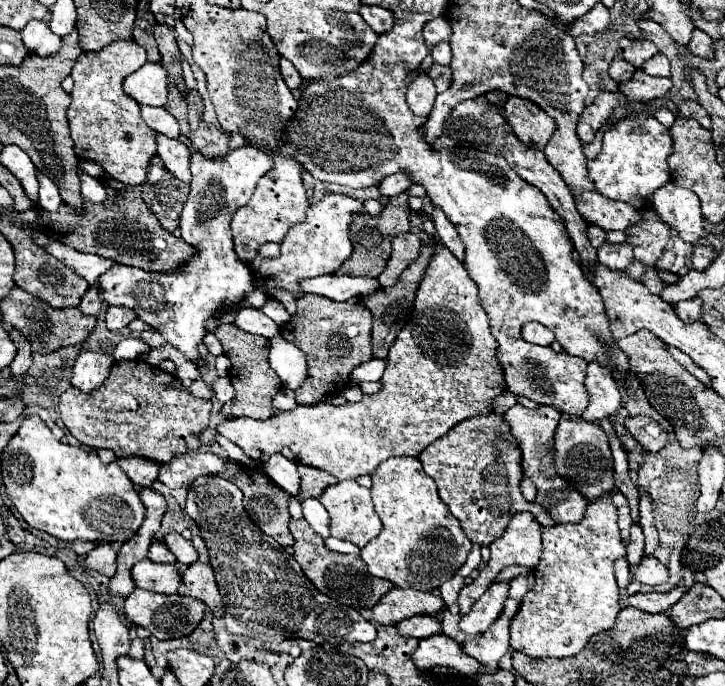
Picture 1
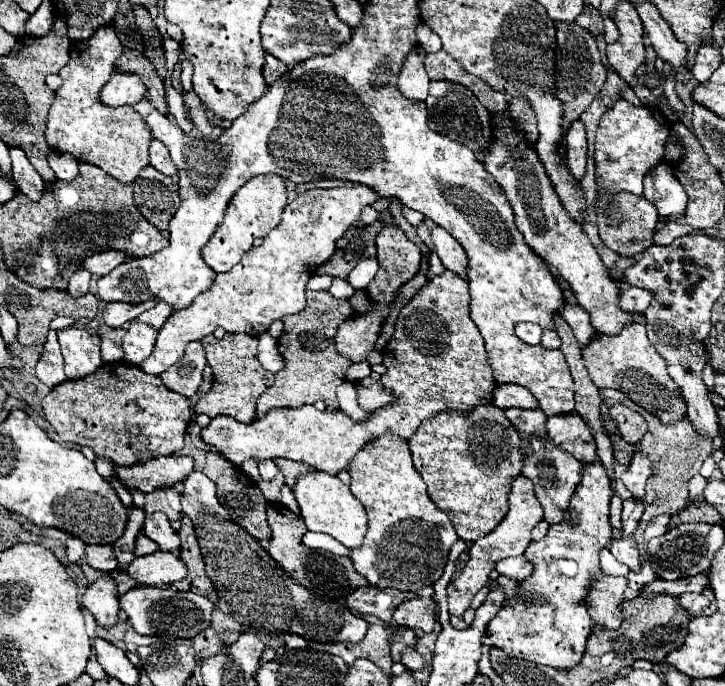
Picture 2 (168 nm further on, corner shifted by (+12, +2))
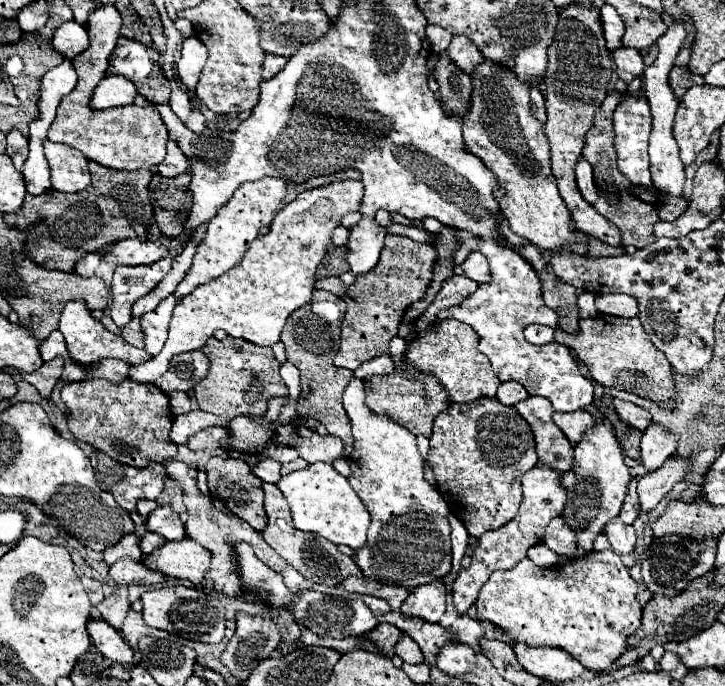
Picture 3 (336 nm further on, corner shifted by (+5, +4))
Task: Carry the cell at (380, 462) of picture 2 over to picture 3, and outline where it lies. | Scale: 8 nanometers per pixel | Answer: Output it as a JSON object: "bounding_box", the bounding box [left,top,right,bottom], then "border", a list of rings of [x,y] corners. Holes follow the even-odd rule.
{"bounding_box":[343,378,451,590],"border":[[[359,378],[351,380],[351,384],[343,392],[343,406],[347,416],[351,418],[355,436],[355,452],[349,456],[351,476],[347,480],[371,516],[367,544],[359,548],[355,556],[355,562],[359,564],[363,576],[375,582],[403,586],[407,590],[443,578],[451,570],[451,526],[447,520],[449,506],[443,500],[443,496],[435,488],[431,488],[423,478],[423,462],[417,450],[417,438],[403,426],[395,424],[393,420],[387,420],[387,416],[375,416],[373,412],[367,412],[365,390]]]}

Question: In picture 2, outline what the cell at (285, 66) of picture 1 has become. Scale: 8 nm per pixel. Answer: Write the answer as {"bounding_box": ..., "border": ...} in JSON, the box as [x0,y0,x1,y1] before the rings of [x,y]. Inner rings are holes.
{"bounding_box":[264,54,288,84],"border":[[[266,54],[266,64],[264,64],[264,80],[268,84],[274,84],[278,78],[282,78],[284,74],[288,72],[288,68],[278,60],[274,58],[272,54]]]}

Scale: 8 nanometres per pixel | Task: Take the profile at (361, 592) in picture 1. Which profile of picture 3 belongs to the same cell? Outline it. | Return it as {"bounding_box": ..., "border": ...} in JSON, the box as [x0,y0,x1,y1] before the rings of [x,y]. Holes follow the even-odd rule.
{"bounding_box":[261,482,363,586],"border":[[[265,482],[263,492],[265,492],[265,512],[267,512],[267,526],[261,532],[263,540],[271,548],[275,548],[277,554],[281,558],[285,558],[299,574],[303,574],[307,580],[315,580],[325,586],[337,586],[347,576],[363,576],[359,566],[353,562],[353,558],[341,554],[335,544],[331,544],[329,540],[325,540],[323,536],[313,534],[313,532],[299,532],[291,524],[291,514],[287,508],[287,502],[283,500],[283,494],[279,492],[279,488],[275,484]]]}

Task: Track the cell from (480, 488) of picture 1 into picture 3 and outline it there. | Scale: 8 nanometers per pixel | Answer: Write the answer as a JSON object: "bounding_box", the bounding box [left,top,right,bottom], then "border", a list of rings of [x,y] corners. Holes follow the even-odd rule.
{"bounding_box":[429,398,539,536],"border":[[[479,398],[469,404],[451,404],[435,418],[433,434],[429,440],[429,464],[437,478],[437,490],[449,502],[455,516],[463,520],[469,536],[481,536],[483,532],[497,530],[517,514],[521,504],[521,478],[539,460],[533,432],[529,424],[519,416],[515,406],[505,406],[497,398]]]}

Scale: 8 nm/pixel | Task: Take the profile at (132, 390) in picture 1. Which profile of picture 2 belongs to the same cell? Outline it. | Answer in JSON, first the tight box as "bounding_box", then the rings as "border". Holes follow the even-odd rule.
{"bounding_box":[42,362,192,466],"border":[[[106,362],[88,378],[66,380],[54,386],[42,400],[42,410],[62,442],[88,446],[98,456],[106,456],[118,466],[132,466],[136,462],[148,462],[150,458],[170,456],[182,450],[188,424],[192,422],[190,398],[172,392],[158,376],[150,376],[128,362]]]}

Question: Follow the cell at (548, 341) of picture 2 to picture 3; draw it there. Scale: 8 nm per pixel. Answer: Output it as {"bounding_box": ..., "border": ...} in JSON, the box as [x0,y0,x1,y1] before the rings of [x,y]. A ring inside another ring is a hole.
{"bounding_box":[554,314,673,400],"border":[[[597,314],[595,318],[581,318],[577,334],[565,334],[555,330],[554,341],[561,346],[571,348],[577,358],[589,368],[589,374],[601,386],[615,390],[633,392],[649,400],[669,400],[673,396],[671,364],[665,360],[665,354],[657,350],[651,338],[643,332],[639,318],[617,318],[607,314]]]}

